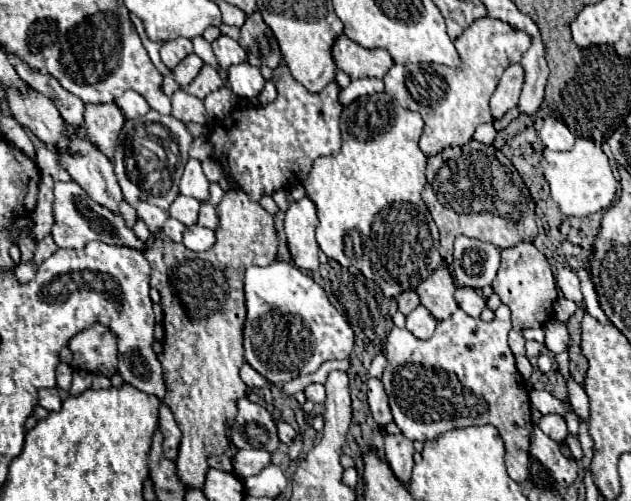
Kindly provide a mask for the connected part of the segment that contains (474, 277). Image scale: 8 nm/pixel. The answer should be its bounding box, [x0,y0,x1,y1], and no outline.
[455,237,501,287]

